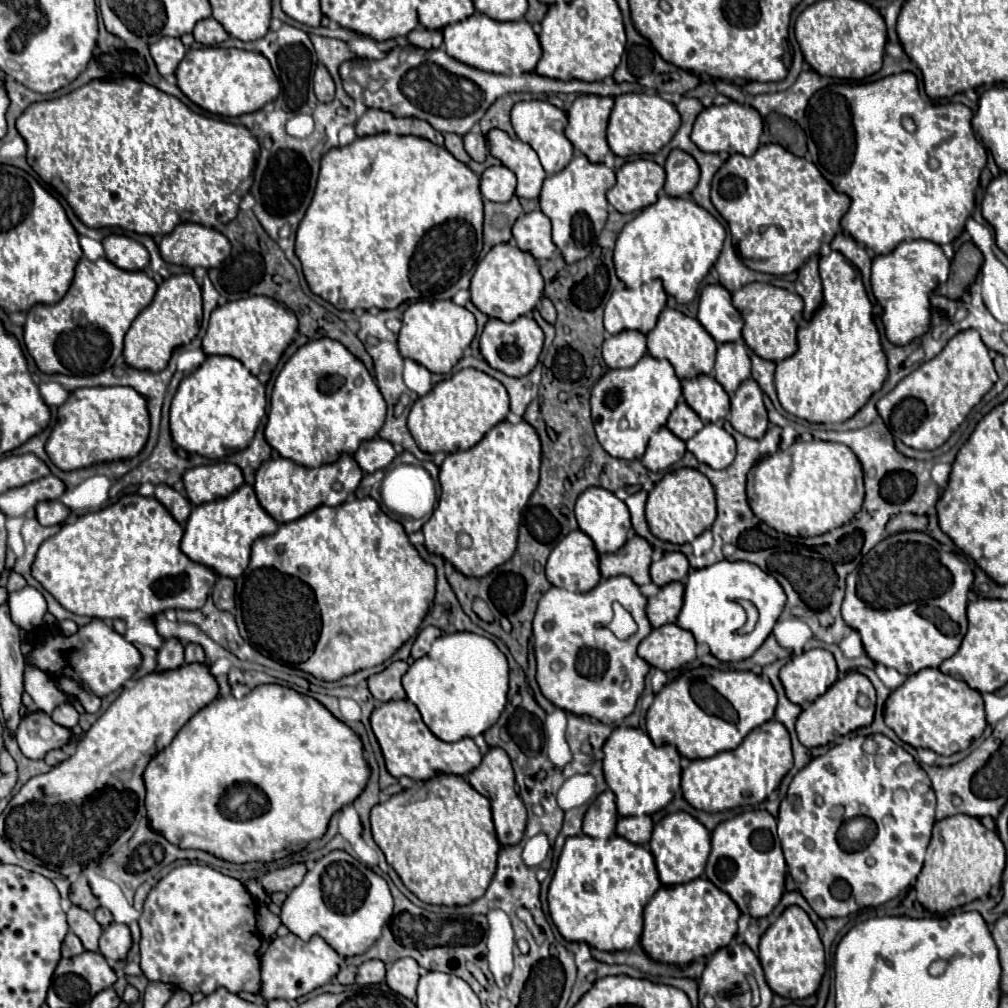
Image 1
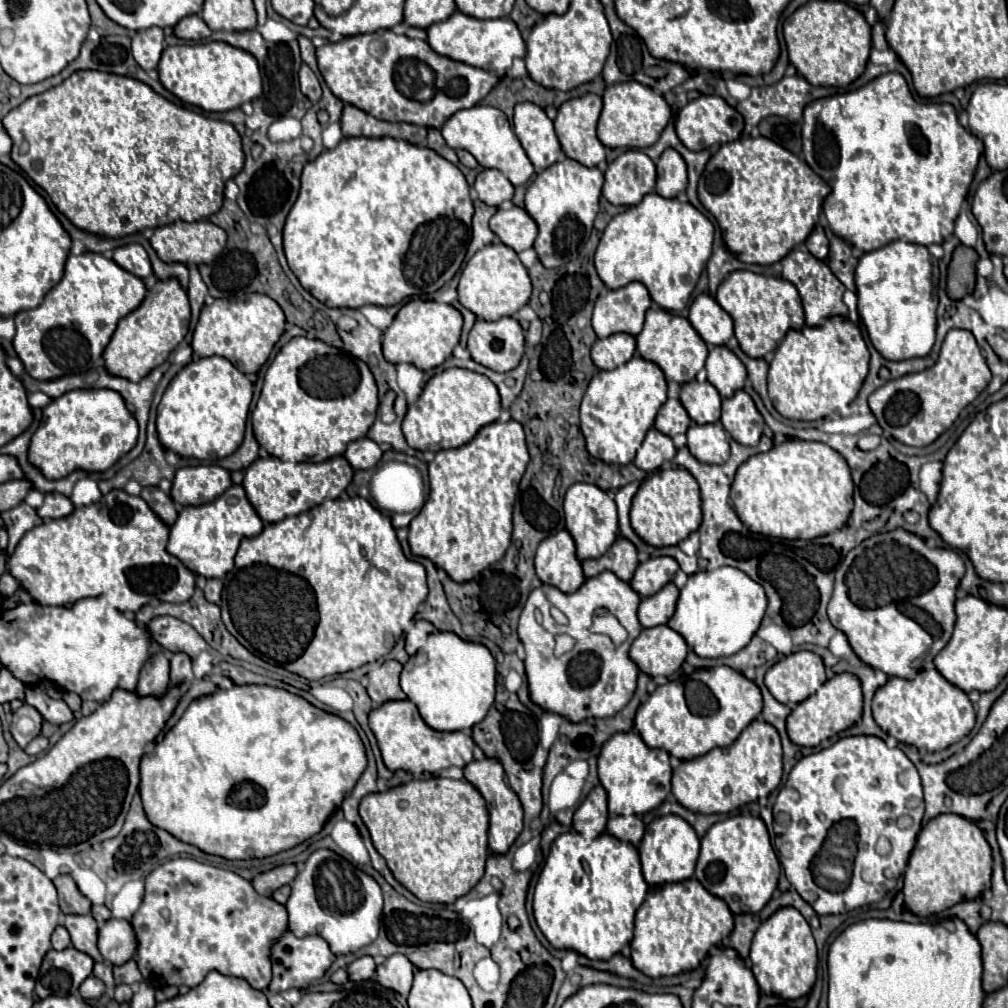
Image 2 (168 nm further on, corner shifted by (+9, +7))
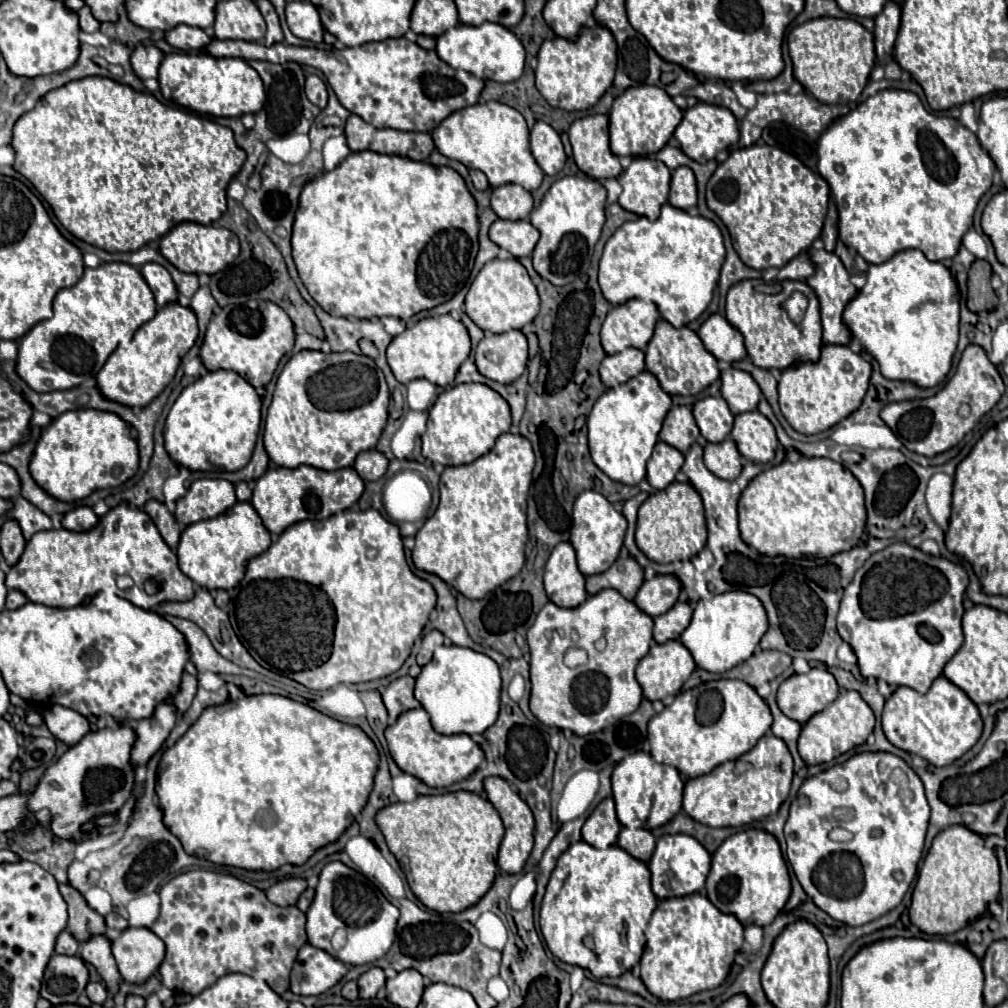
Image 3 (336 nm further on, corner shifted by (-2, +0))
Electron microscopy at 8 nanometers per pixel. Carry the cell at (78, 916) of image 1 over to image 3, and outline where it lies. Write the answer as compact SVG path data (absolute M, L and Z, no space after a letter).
M93 936L87 944L81 944L81 956L85 962L93 964L99 972L99 976L105 982L105 988L111 996L119 992L121 974L115 964L115 958L111 954L111 942L107 936Z

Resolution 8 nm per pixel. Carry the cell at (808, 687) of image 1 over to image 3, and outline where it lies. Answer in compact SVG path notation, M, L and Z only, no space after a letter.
M813 668L807 674L789 676L777 692L777 704L781 712L805 724L813 714L825 710L839 694L839 686L835 678L821 668Z

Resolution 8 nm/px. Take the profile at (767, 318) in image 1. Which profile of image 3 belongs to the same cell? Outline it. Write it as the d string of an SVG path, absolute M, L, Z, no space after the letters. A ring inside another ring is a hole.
M741 280L739 284L729 288L727 306L725 306L727 322L737 328L745 338L745 348L749 358L759 368L777 368L785 370L795 364L817 362L823 342L821 342L821 320L819 320L819 300L813 288L803 280L783 280L783 282L763 282L763 280ZM801 290L807 292L809 306L803 316L803 322L797 326L789 320L789 316L779 308L779 304L791 296L791 292Z

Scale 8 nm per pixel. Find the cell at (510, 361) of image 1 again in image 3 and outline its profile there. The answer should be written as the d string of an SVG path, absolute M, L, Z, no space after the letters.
M521 330L485 334L475 352L477 370L495 382L511 384L527 368L527 338Z

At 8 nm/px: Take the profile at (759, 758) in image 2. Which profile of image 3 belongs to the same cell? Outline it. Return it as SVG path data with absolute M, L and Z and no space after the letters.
M765 734L753 750L737 762L725 762L713 772L687 780L683 792L683 810L699 824L713 828L745 826L775 814L789 796L793 778L793 758L785 742L773 734Z

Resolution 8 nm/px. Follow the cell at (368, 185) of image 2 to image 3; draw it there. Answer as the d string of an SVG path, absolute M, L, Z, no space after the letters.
M371 150L365 152L351 152L335 170L323 172L311 182L305 184L299 196L299 208L295 212L293 222L293 234L291 234L291 246L293 246L293 260L299 272L299 278L303 280L305 288L311 292L313 300L331 316L353 316L353 318L383 318L383 316L395 316L395 318L411 318L413 314L419 314L423 310L431 310L447 300L451 300L469 280L475 256L477 256L477 204L473 196L469 194L465 180L447 166L433 166L427 162L415 162L401 156L389 156L389 154L377 154Z

